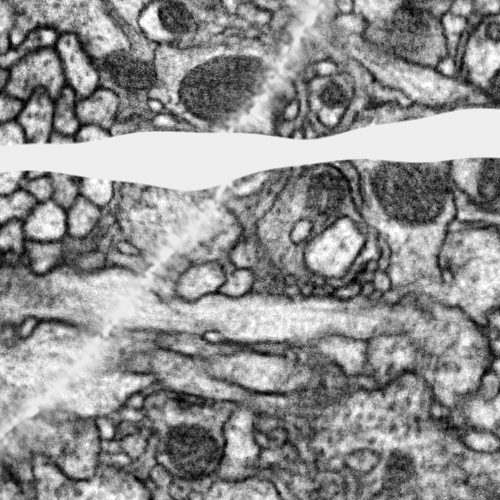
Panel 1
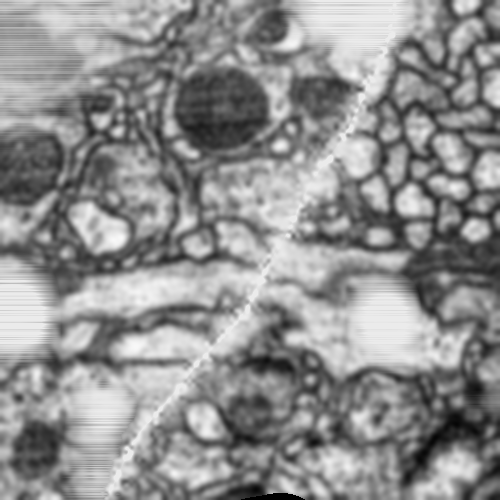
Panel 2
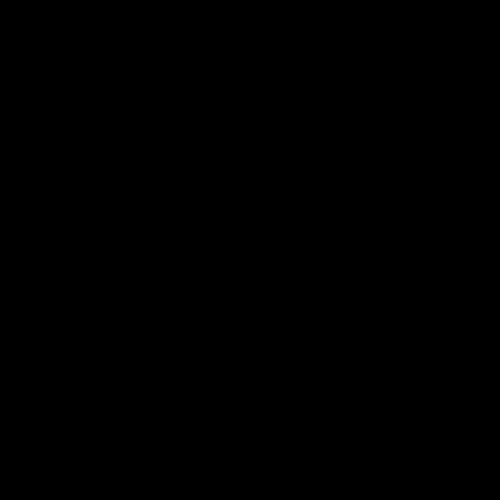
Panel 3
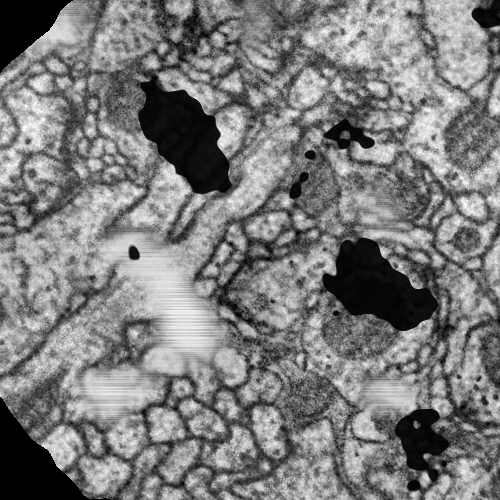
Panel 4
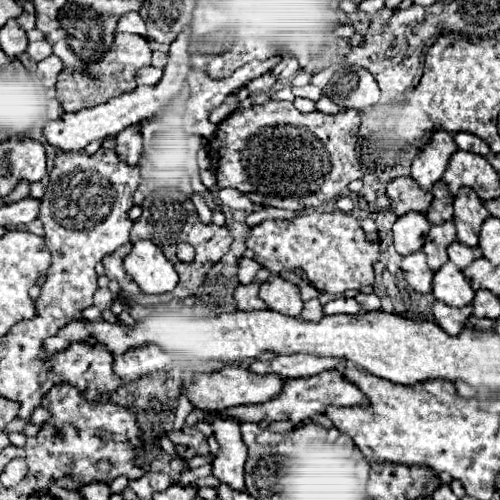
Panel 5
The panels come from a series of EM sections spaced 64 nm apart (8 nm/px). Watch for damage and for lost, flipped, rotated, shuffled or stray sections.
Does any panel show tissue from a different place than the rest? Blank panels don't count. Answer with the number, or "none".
none

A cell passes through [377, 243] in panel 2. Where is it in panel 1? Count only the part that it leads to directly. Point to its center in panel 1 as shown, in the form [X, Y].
[93, 262]

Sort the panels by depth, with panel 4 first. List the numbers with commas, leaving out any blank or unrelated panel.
4, 5, 1, 2

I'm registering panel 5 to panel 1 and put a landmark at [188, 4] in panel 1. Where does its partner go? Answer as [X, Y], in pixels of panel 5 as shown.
[331, 71]

